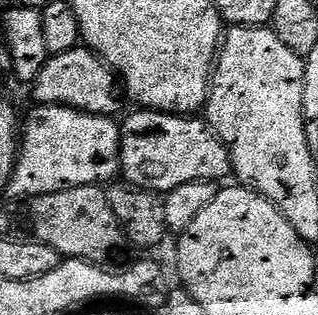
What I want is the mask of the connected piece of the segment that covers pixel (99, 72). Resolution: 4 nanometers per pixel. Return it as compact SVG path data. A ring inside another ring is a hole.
M86 46L65 50L65 54L48 56L41 74L37 74L33 91L35 91L34 103L39 106L60 104L66 108L76 108L79 112L98 116L115 118L120 115L120 89L117 87L117 77L109 65Z

